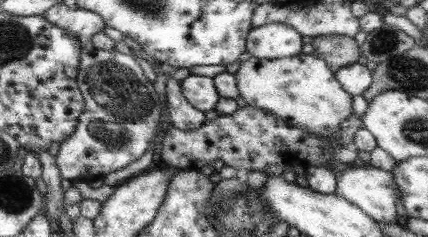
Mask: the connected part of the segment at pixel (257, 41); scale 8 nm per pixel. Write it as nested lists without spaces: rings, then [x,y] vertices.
[[[265,23],[246,36],[246,51],[260,59],[285,58],[300,53],[301,34],[283,23]]]

